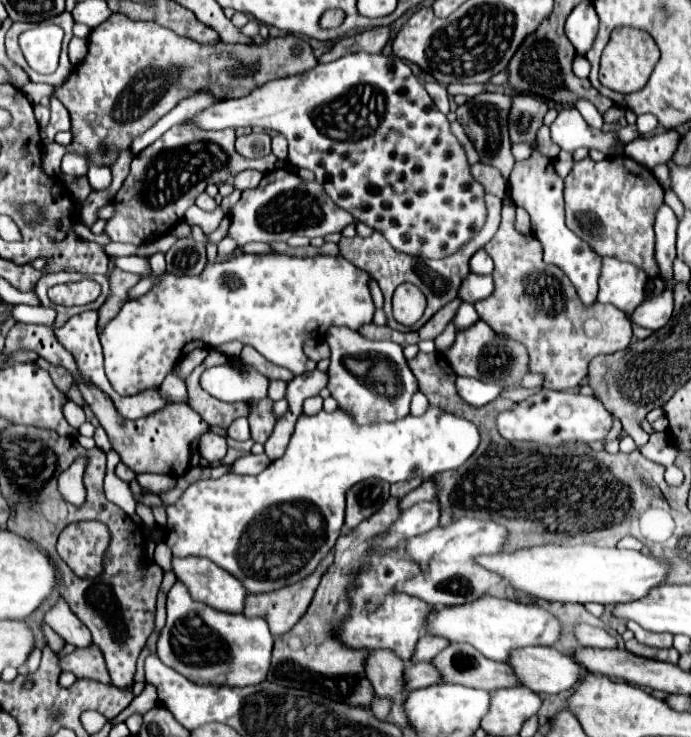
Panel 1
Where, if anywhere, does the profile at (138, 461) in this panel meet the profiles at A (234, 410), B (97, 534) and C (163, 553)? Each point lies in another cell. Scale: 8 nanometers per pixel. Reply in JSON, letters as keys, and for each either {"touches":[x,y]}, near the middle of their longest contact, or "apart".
{"A":{"touches":[198,414]},"B":"apart","C":"apart"}

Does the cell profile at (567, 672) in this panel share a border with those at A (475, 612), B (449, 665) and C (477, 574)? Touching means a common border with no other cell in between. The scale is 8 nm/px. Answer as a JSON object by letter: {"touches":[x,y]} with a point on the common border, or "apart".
{"A":{"touches":[527,647]},"B":{"touches":[515,672]},"C":"apart"}

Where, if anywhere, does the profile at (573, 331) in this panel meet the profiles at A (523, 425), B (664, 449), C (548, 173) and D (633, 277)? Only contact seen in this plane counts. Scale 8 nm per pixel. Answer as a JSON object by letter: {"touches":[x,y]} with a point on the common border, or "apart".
{"A":{"touches":[558,390]},"B":"apart","C":{"touches":[563,273]},"D":{"touches":[614,305]}}

